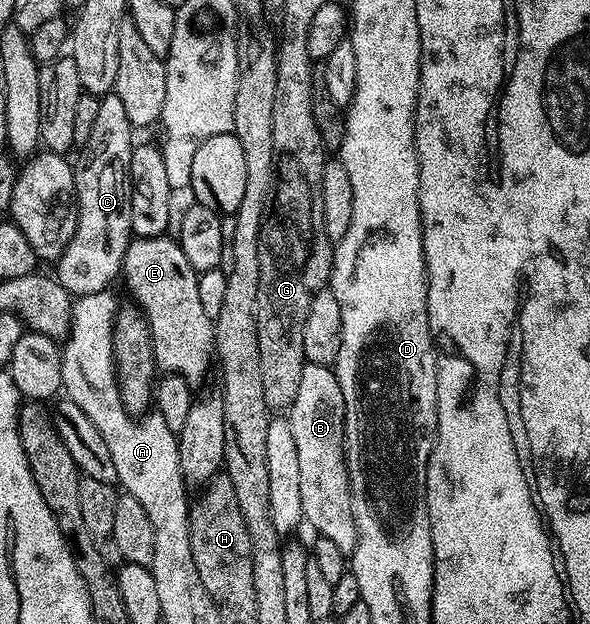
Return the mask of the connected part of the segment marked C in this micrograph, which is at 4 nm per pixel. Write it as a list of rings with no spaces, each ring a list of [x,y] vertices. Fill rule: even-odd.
[[[112,92],[104,95],[101,98],[99,104],[99,112],[95,116],[95,128],[91,128],[91,136],[87,140],[87,144],[80,147],[77,162],[75,158],[75,169],[73,172],[73,185],[77,188],[77,227],[75,232],[65,251],[61,253],[61,257],[57,259],[55,263],[55,277],[57,282],[64,290],[69,293],[70,296],[80,296],[82,294],[90,294],[91,292],[99,292],[100,290],[110,289],[114,284],[113,281],[118,281],[121,274],[121,262],[125,258],[125,253],[129,247],[131,239],[134,237],[133,225],[131,224],[131,192],[133,191],[133,185],[129,183],[129,169],[131,168],[131,152],[135,145],[135,128],[131,124],[131,120],[127,120],[127,111],[124,110],[122,102],[119,100],[119,96]]]

